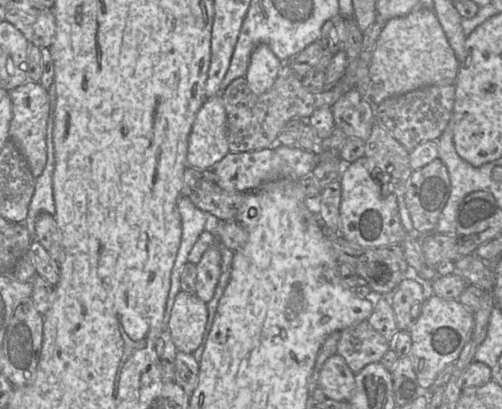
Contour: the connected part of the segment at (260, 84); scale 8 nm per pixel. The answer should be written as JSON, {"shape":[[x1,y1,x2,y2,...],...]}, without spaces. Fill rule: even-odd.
{"shape":[[260,44,251,54,245,78,255,94,263,94,271,89,284,67,266,44]]}

